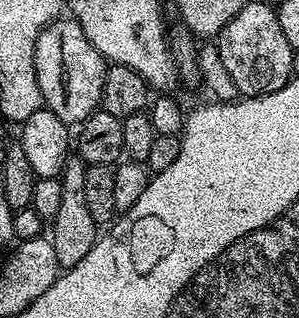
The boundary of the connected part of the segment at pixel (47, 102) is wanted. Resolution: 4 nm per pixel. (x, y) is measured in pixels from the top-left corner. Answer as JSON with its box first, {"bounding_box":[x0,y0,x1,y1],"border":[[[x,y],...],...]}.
{"bounding_box":[35,18,107,126],"border":[[[58,18],[47,25],[39,34],[35,42],[35,74],[39,78],[39,90],[44,107],[50,108],[64,124],[70,126],[80,125],[82,120],[88,118],[91,113],[101,108],[101,95],[103,94],[103,82],[105,81],[105,69],[107,61],[104,56],[95,50],[95,46],[83,34],[81,25],[72,18]]]}

